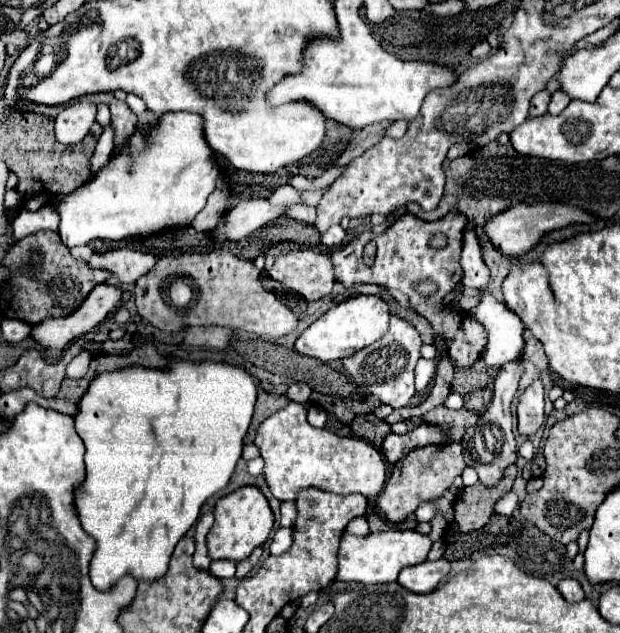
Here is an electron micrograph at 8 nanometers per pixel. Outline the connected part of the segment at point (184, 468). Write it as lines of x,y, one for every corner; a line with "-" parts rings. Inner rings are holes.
171,359
165,369
129,365
129,367
111,371
111,373
101,373
89,383
87,391
77,401
79,411
73,415
75,429
77,429
79,437
85,443
85,449
87,449
87,453
85,453
87,473
85,473
85,479
75,487
75,507
79,513
79,521
81,521
83,531
87,531
87,535
95,539
95,553
93,553
93,559
89,563
89,575
91,575
91,583
95,589
109,591
119,579
123,579
127,575
131,575
135,581
147,581
147,583
151,583
155,579
163,579
163,575
167,575
169,561
171,561
171,555
173,555
177,541
199,519
201,507
205,505
205,501
213,493
227,487
227,483
235,471
235,465
243,453
243,437
247,435
251,417
253,417
255,401
257,401
255,379
241,367
235,367
229,363
215,363
215,361

